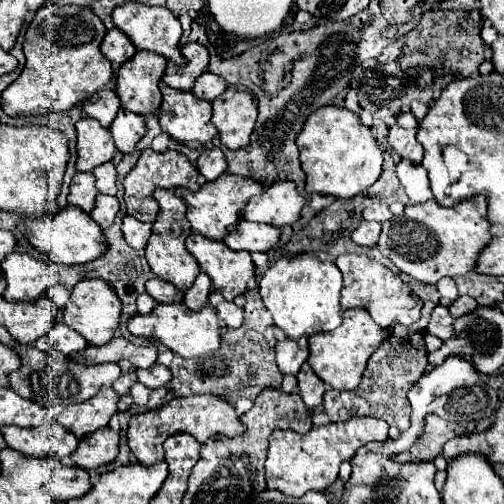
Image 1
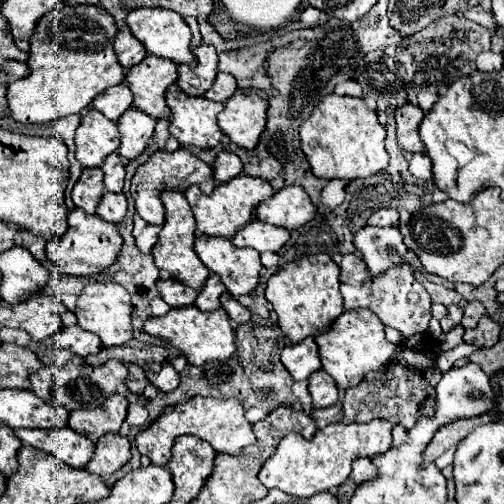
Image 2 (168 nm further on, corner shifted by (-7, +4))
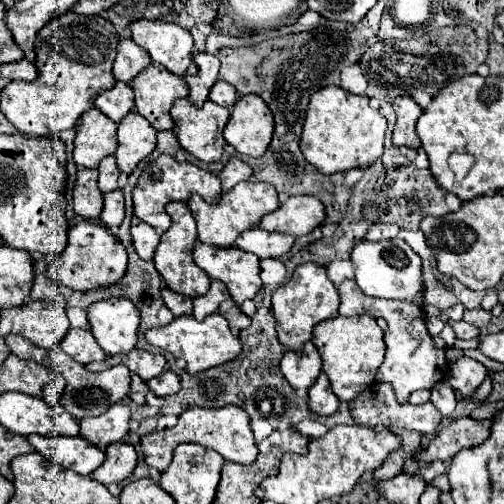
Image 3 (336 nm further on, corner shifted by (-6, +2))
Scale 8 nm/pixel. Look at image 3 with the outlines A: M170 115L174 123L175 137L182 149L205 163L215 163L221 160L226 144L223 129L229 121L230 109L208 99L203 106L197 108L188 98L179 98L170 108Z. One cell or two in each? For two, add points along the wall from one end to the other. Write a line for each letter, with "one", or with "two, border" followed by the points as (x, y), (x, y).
A: one

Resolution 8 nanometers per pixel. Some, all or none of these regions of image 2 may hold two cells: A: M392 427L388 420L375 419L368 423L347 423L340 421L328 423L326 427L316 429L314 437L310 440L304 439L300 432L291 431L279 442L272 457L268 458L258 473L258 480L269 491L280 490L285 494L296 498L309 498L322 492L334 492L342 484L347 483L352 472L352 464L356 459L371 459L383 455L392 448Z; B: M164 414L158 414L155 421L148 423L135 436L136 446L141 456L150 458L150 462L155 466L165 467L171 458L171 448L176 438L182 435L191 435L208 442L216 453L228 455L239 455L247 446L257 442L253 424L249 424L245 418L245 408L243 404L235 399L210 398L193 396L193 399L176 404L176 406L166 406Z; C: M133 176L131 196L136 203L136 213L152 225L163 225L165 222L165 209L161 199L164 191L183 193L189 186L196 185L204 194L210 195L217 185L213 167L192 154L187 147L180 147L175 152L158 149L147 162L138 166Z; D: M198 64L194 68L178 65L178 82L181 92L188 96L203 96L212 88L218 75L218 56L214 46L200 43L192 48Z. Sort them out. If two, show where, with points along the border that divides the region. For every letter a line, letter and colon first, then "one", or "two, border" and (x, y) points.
A: one
B: one
C: one
D: one

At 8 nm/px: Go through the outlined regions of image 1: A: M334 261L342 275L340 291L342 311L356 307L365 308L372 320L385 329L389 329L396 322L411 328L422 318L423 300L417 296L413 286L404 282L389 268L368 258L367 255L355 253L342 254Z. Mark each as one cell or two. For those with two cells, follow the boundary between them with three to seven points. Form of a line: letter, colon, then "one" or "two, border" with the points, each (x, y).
A: one

